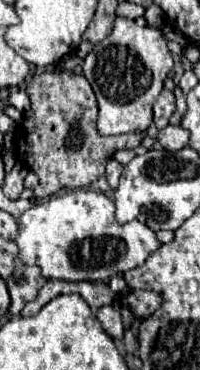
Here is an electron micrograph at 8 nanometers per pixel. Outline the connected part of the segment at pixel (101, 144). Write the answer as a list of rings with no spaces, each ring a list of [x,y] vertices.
[[[43,72],[33,76],[29,88],[31,108],[23,114],[17,130],[17,156],[29,170],[39,176],[39,184],[33,190],[35,198],[49,198],[63,188],[89,188],[99,176],[105,174],[105,164],[117,150],[135,148],[141,144],[143,134],[119,134],[101,136],[95,128],[97,100],[91,84],[85,76],[75,72]]]

